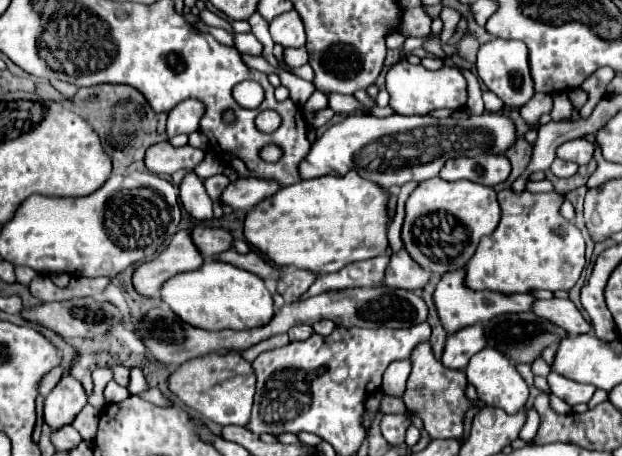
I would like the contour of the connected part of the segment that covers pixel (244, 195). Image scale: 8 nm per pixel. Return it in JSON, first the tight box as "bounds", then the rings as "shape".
{"bounds":[221,177,281,211],"shape":[[[241,177],[223,191],[221,203],[233,207],[235,211],[251,211],[263,199],[275,195],[281,185],[275,179],[257,179],[257,177]]]}

